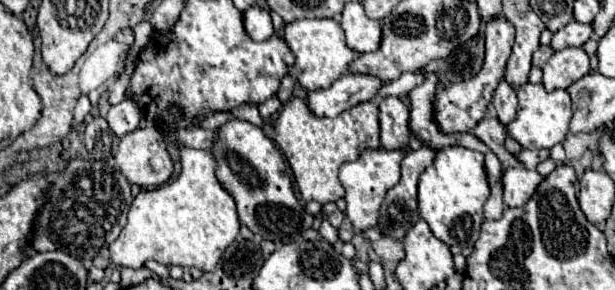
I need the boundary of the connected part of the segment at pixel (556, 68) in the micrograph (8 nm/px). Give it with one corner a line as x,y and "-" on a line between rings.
566,47
564,51
556,51
542,71
546,91
568,89
568,85
582,79
590,71
590,59
582,47

